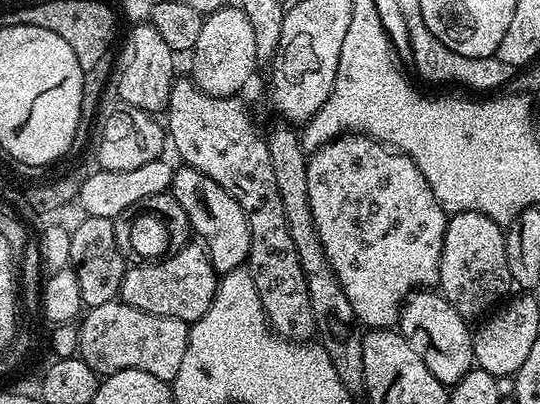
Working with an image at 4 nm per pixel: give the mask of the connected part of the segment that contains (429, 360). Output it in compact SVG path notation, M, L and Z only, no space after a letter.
M417 292L405 303L399 319L399 333L419 352L423 364L431 371L431 376L447 388L457 385L468 370L474 369L473 330L470 323L446 298L437 292Z

